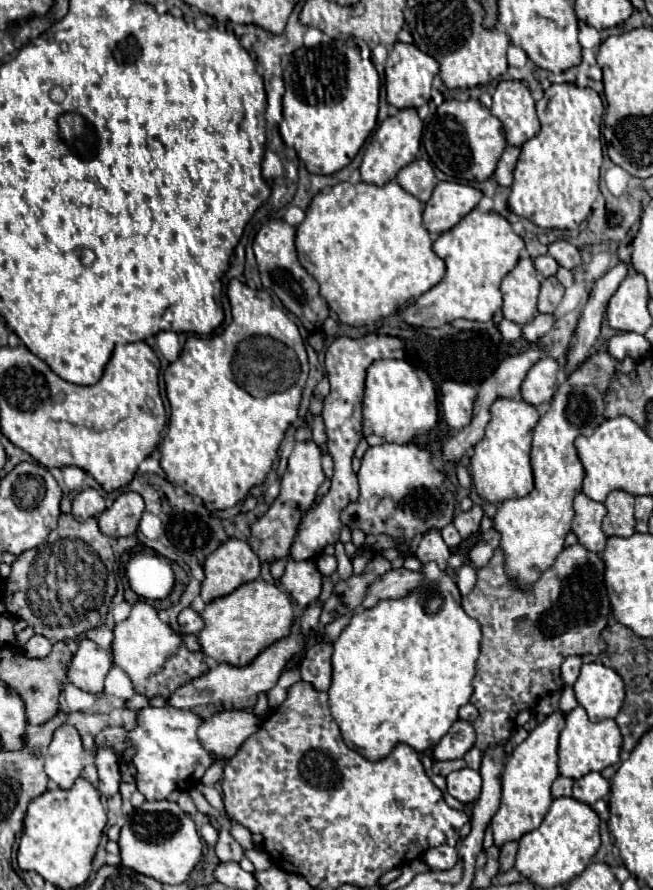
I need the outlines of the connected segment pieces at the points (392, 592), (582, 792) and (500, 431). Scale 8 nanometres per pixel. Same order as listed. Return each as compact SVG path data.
M405 568L389 570L367 588L367 594L365 594L361 606L371 608L379 600L385 600L385 598L403 598L403 594L409 594L411 590L419 588L421 580L423 578L419 572L411 572Z
M599 772L585 774L583 778L575 780L575 786L573 786L573 798L589 806L605 798L607 792L609 792L609 780L605 780Z
M497 398L491 404L491 420L485 428L483 440L473 448L471 456L471 478L475 490L481 498L497 504L507 498L523 498L531 492L531 434L539 420L539 412L535 406L525 400Z

